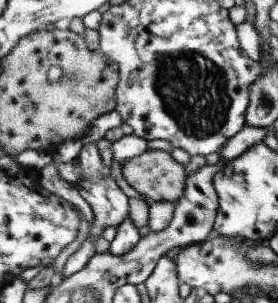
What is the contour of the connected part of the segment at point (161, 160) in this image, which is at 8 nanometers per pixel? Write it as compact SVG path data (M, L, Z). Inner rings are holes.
M151 150L139 158L133 158L124 166L127 180L146 197L147 201L173 201L178 202L186 196L188 179L186 165L179 163L169 151Z

